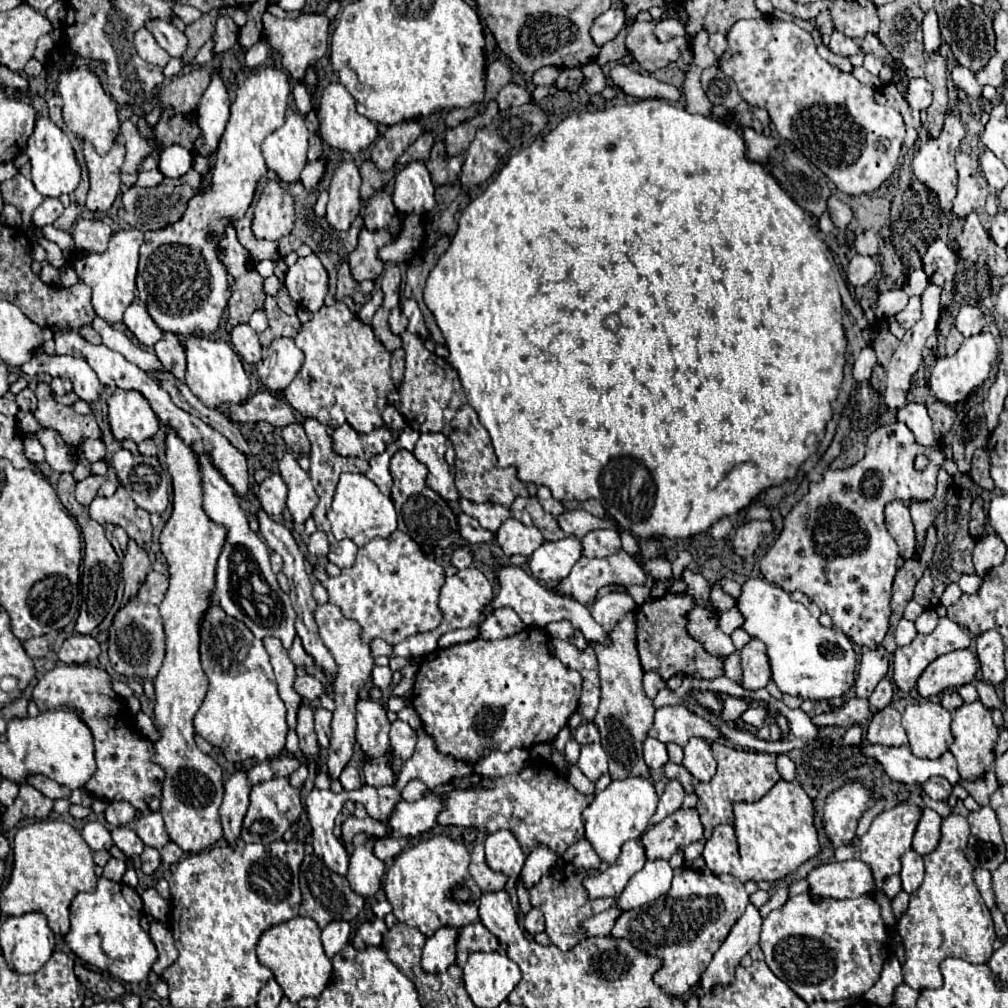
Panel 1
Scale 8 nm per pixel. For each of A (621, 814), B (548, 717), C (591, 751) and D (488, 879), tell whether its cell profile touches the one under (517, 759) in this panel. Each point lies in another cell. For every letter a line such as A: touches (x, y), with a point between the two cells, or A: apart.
A: apart
B: touches (500, 751)
C: apart
D: apart

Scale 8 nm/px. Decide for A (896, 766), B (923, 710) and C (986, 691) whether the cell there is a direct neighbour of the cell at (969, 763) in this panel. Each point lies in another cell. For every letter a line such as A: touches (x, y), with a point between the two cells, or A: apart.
A: touches (956, 763)
B: touches (951, 732)
C: touches (984, 704)

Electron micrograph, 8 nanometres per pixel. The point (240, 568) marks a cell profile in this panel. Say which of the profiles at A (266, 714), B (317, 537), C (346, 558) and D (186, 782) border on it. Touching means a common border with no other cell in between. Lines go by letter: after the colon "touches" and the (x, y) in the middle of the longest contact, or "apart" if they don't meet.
A: touches (238, 619)
B: apart
C: apart
D: touches (212, 521)

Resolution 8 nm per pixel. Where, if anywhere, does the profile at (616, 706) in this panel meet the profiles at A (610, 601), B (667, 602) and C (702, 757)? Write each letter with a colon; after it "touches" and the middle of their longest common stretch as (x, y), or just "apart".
A: touches (620, 620)
B: touches (635, 642)
C: apart

